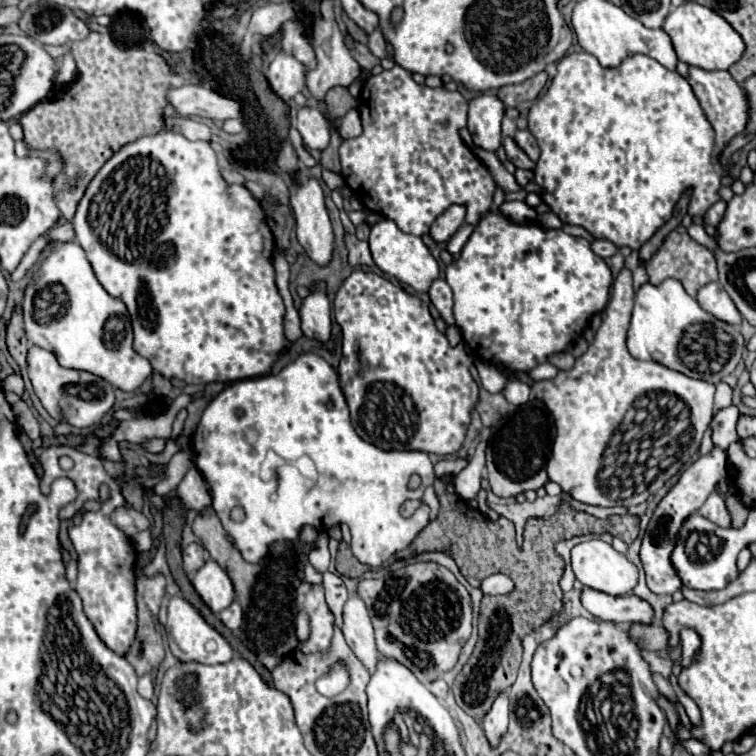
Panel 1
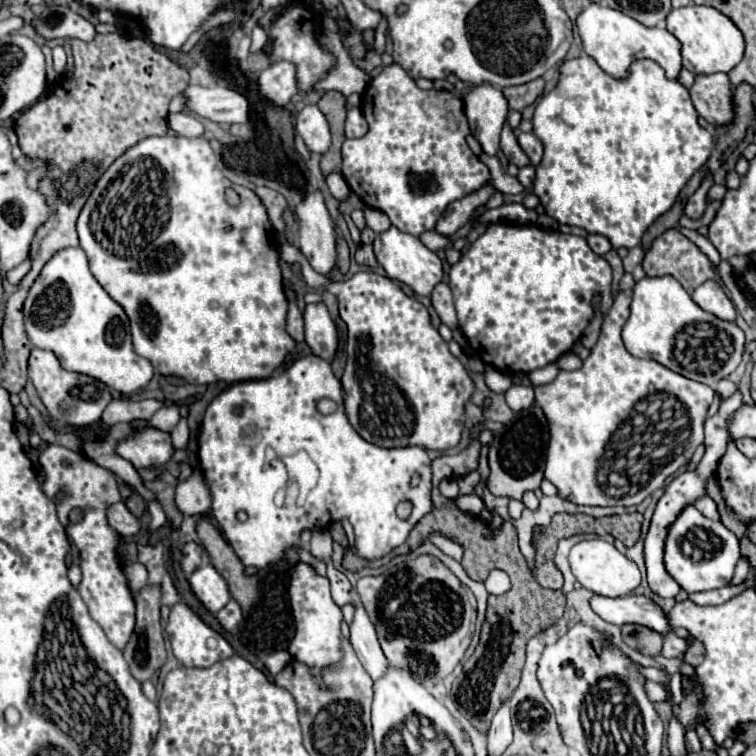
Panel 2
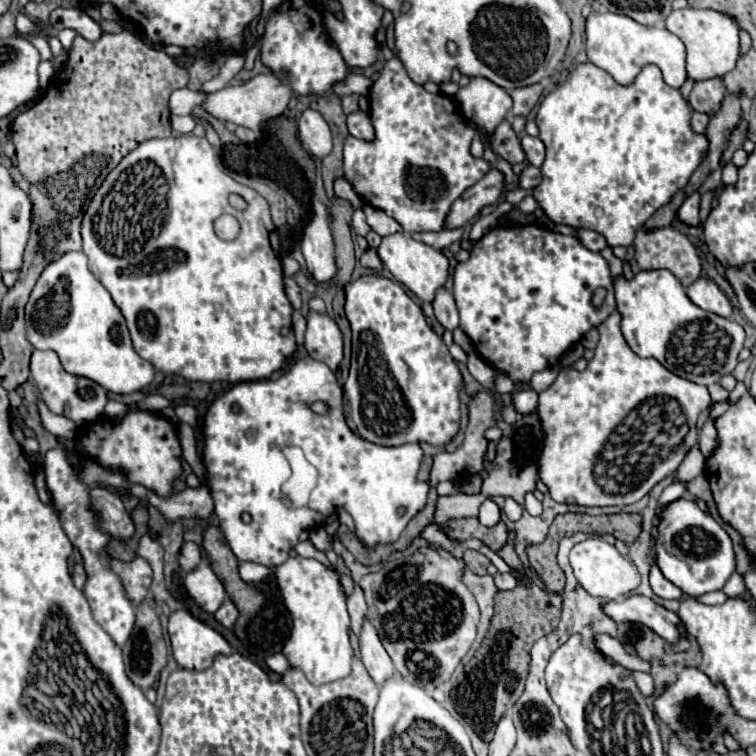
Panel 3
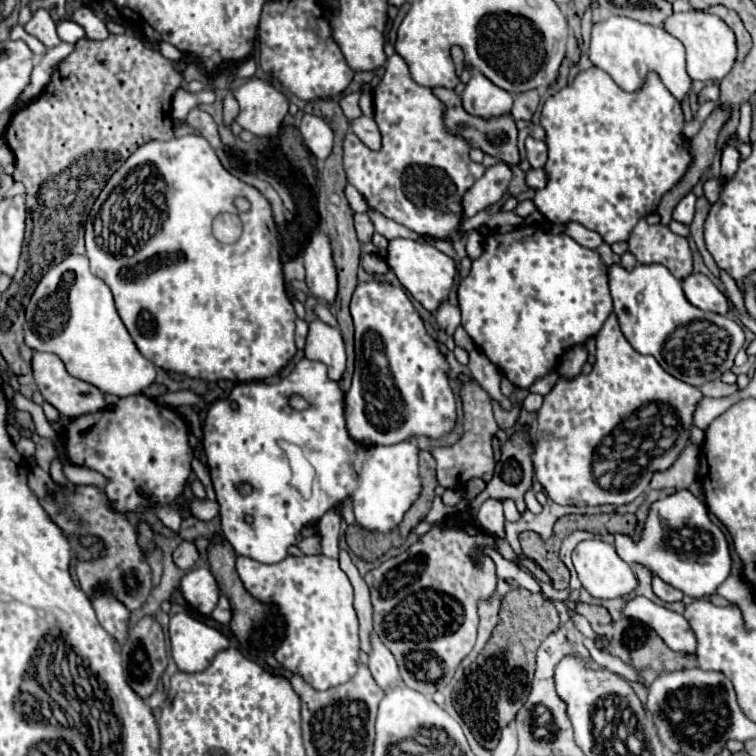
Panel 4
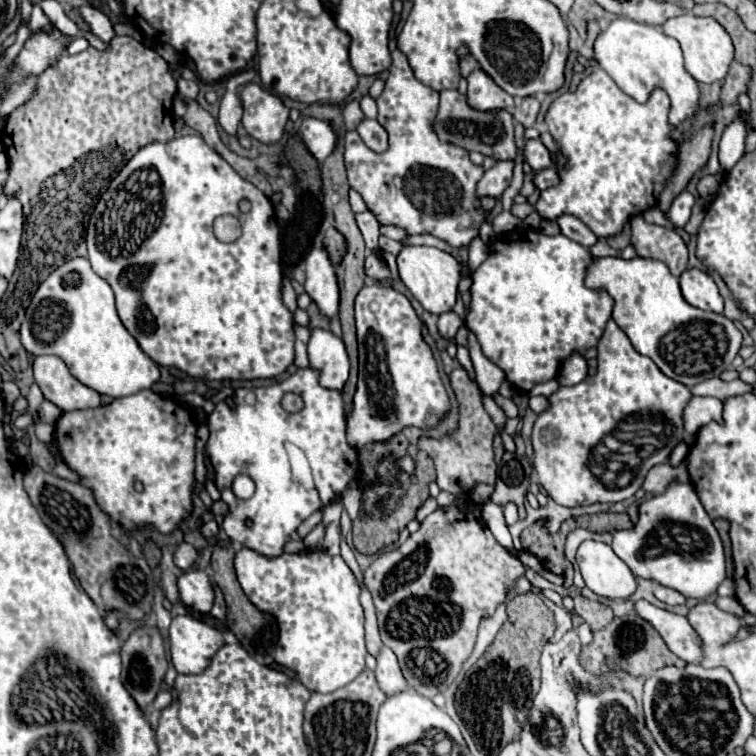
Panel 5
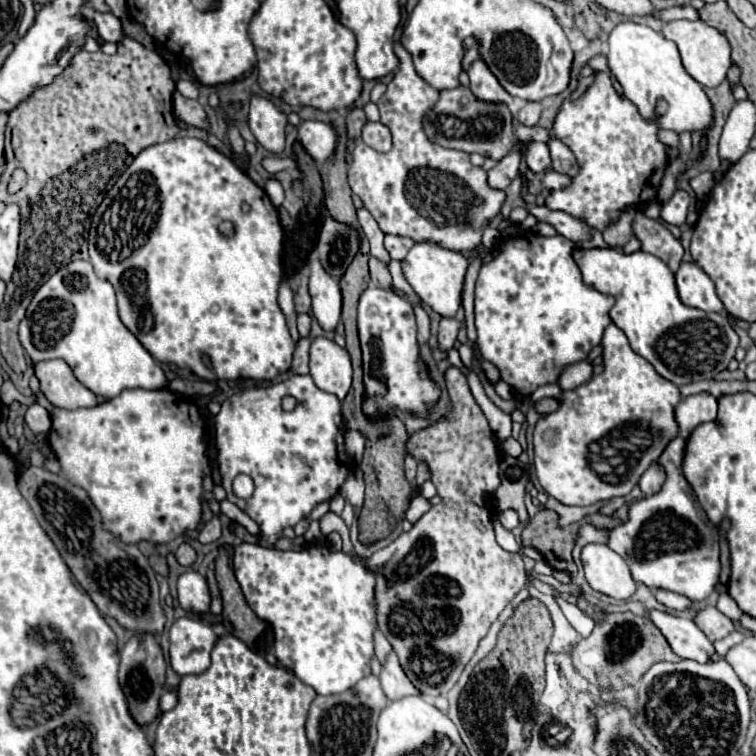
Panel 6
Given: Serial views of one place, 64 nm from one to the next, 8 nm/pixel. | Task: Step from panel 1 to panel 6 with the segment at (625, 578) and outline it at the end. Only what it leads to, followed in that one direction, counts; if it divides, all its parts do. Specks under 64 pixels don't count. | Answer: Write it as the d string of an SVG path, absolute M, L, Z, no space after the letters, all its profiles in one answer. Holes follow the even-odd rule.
M586 544L580 558L592 590L616 600L628 600L636 592L636 582L626 562L606 544Z

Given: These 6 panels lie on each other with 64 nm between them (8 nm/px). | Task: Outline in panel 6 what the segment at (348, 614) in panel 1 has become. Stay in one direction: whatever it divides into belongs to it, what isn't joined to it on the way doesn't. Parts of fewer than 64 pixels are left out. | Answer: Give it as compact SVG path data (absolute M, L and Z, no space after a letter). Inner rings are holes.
M390 652L382 664L382 672L380 672L380 684L382 684L382 690L384 694L388 696L388 700L394 700L394 698L404 698L404 696L410 696L410 694L420 694L414 684L406 678L404 670L400 668L400 662L398 662L398 656L394 652Z

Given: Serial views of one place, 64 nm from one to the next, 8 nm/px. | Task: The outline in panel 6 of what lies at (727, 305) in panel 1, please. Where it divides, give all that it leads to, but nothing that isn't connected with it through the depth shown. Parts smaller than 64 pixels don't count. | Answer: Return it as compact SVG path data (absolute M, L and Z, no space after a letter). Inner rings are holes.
M682 262L676 274L676 286L678 286L680 300L686 306L700 308L706 312L724 312L724 304L716 294L714 282L700 266Z

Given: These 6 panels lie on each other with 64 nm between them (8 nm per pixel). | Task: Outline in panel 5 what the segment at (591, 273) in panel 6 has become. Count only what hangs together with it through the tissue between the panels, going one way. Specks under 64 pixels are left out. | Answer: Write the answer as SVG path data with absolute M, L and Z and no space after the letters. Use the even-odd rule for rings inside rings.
M596 258L590 264L586 284L604 288L614 298L612 318L630 338L636 352L652 358L666 376L690 388L728 370L742 346L742 332L732 320L724 314L694 308L684 300L678 278L670 274L664 262Z

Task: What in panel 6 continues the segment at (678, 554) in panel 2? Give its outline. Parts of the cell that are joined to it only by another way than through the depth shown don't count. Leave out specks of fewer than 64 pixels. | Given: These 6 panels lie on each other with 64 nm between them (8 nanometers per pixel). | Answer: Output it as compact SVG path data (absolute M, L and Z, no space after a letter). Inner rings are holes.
M682 436L670 442L666 454L660 458L668 476L662 490L630 506L630 518L622 526L610 530L608 546L626 560L636 582L678 592L690 600L704 600L720 584L720 546L716 526L708 520L682 474L684 448L686 440ZM672 520L676 522L676 546L668 544L668 540L660 540L662 536L674 536Z

